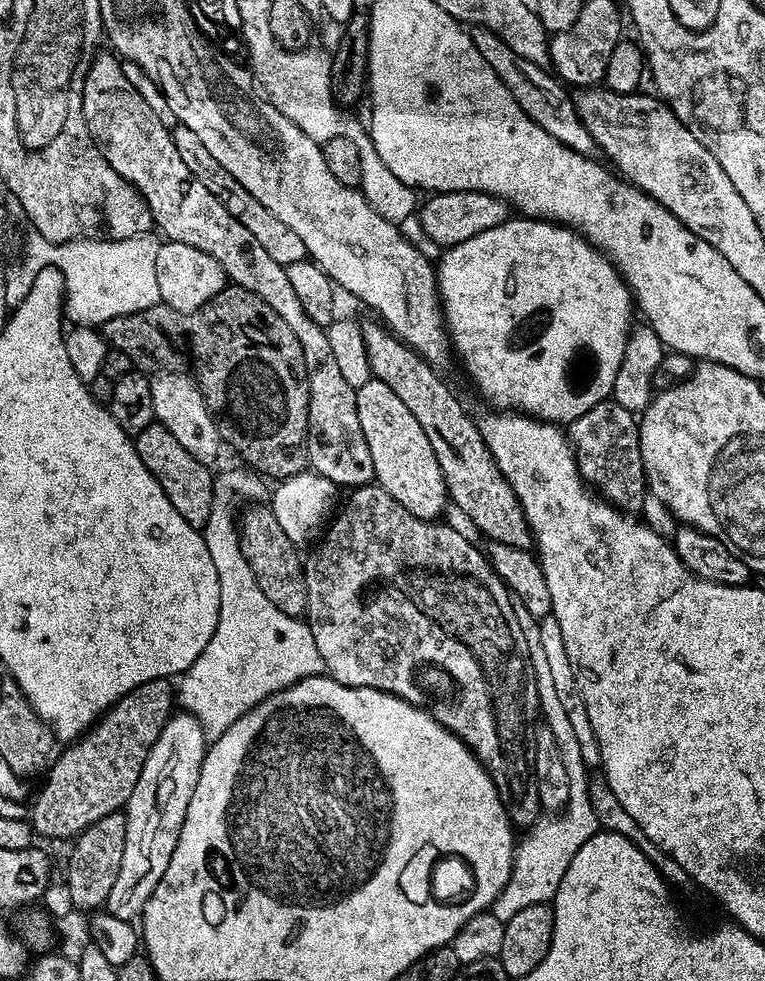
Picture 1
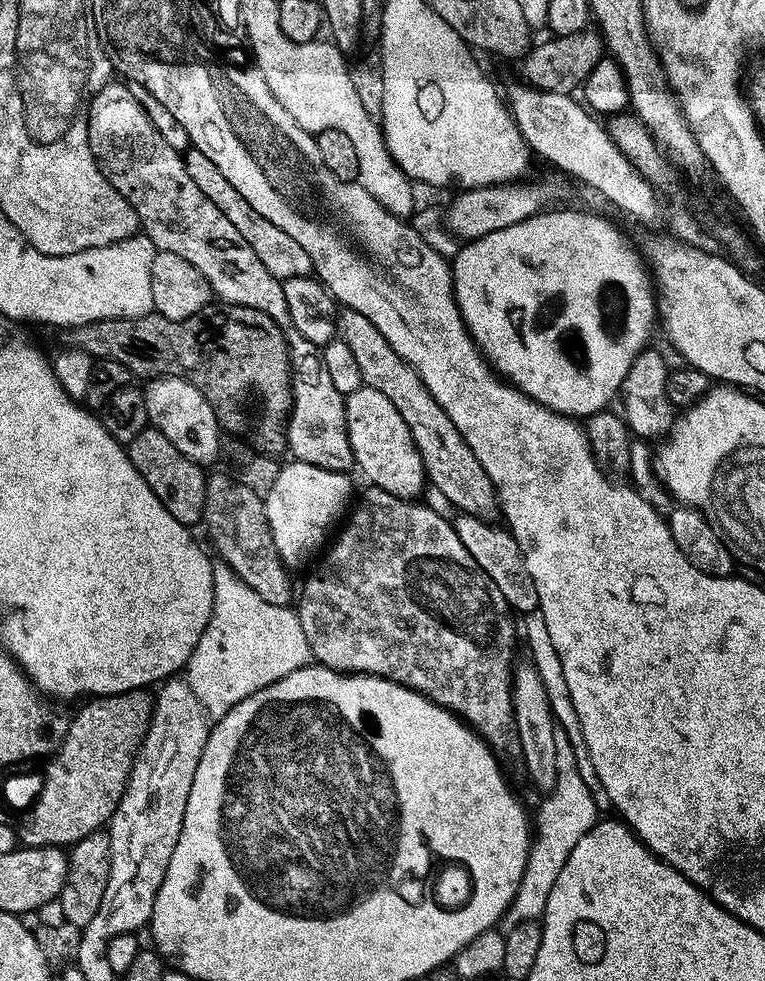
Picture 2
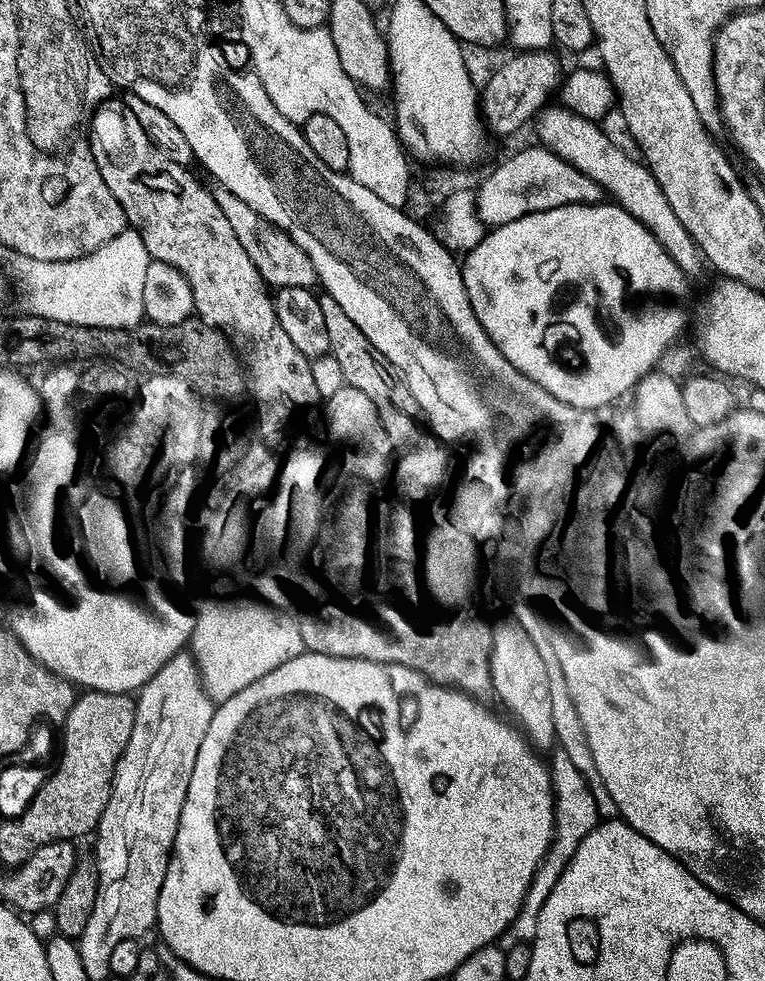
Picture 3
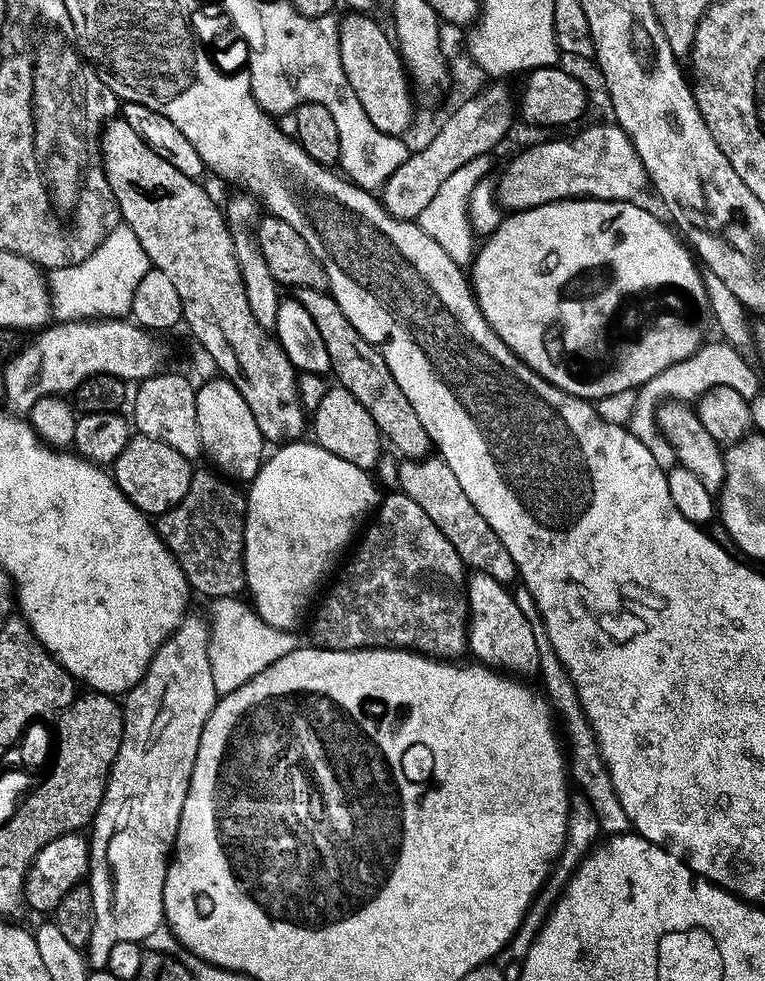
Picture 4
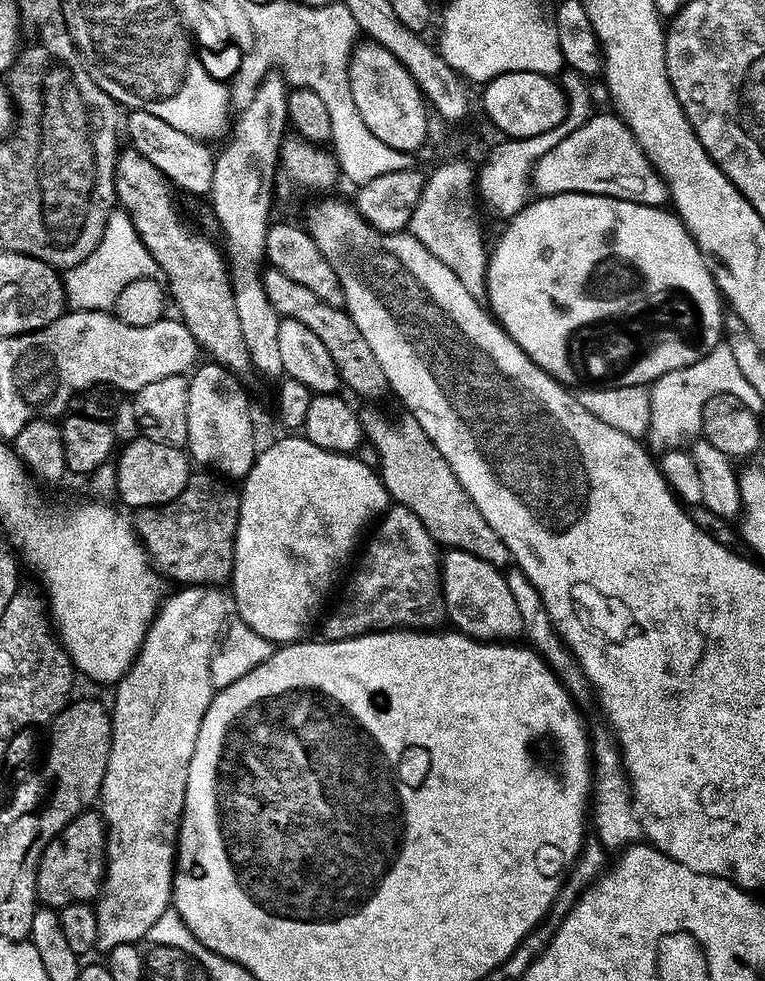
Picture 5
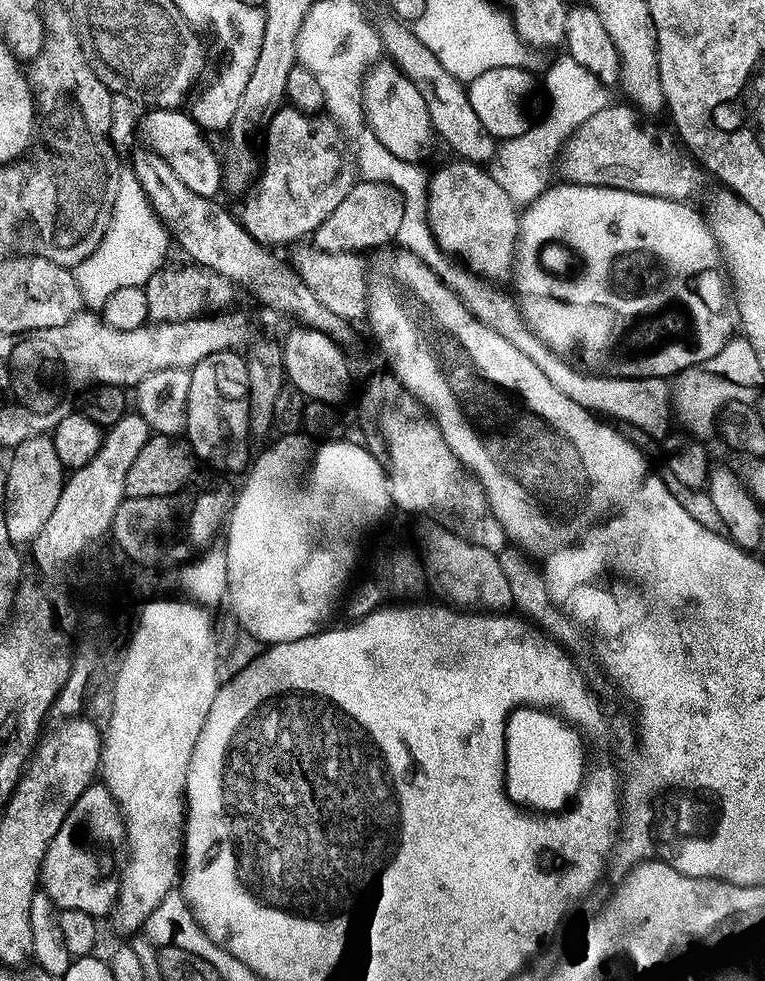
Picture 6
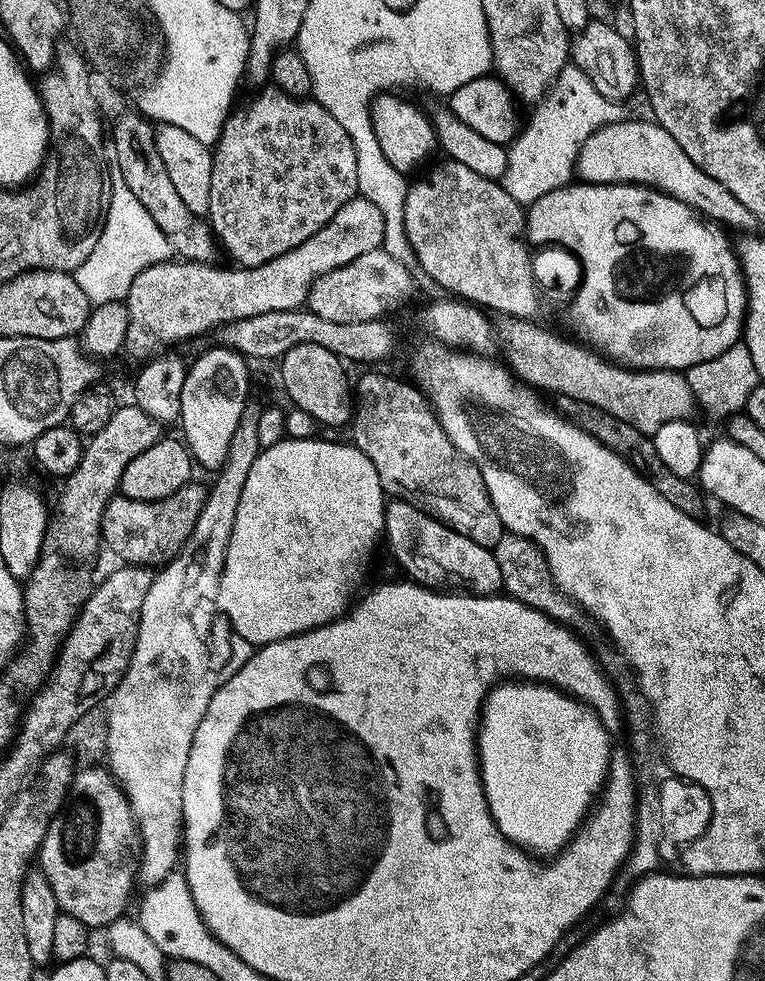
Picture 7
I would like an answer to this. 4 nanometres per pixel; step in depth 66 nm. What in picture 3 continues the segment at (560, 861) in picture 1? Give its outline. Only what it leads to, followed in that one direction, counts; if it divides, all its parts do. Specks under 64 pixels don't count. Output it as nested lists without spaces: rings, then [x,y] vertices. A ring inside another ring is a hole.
[[[558,746],[551,751],[550,755],[552,756],[548,758],[549,776],[551,778],[553,804],[555,806],[553,840],[543,858],[543,862],[541,862],[534,874],[534,878],[531,880],[531,886],[524,895],[523,904],[518,910],[518,914],[512,919],[510,926],[499,938],[499,947],[505,950],[516,947],[519,944],[527,945],[534,939],[538,916],[540,910],[542,910],[542,906],[544,906],[544,902],[546,902],[548,895],[552,892],[552,888],[558,882],[558,878],[560,878],[568,862],[574,856],[578,844],[582,842],[584,836],[600,821],[596,808],[596,800],[594,800],[594,796],[592,796],[586,780],[575,769],[574,762],[570,761],[566,750],[562,750]]]

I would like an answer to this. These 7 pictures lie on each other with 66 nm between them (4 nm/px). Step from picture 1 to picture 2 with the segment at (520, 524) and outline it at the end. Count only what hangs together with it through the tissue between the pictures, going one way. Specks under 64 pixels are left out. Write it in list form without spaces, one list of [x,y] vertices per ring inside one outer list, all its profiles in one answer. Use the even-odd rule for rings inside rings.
[[[345,307],[340,312],[338,318],[336,317],[336,330],[354,356],[362,384],[382,392],[400,412],[400,416],[411,430],[413,442],[423,462],[425,477],[431,487],[441,490],[446,500],[451,502],[453,509],[463,515],[489,522],[497,519],[500,511],[496,488],[482,470],[468,444],[461,438],[449,415],[426,389],[416,368],[409,366],[393,350],[365,315]]]

